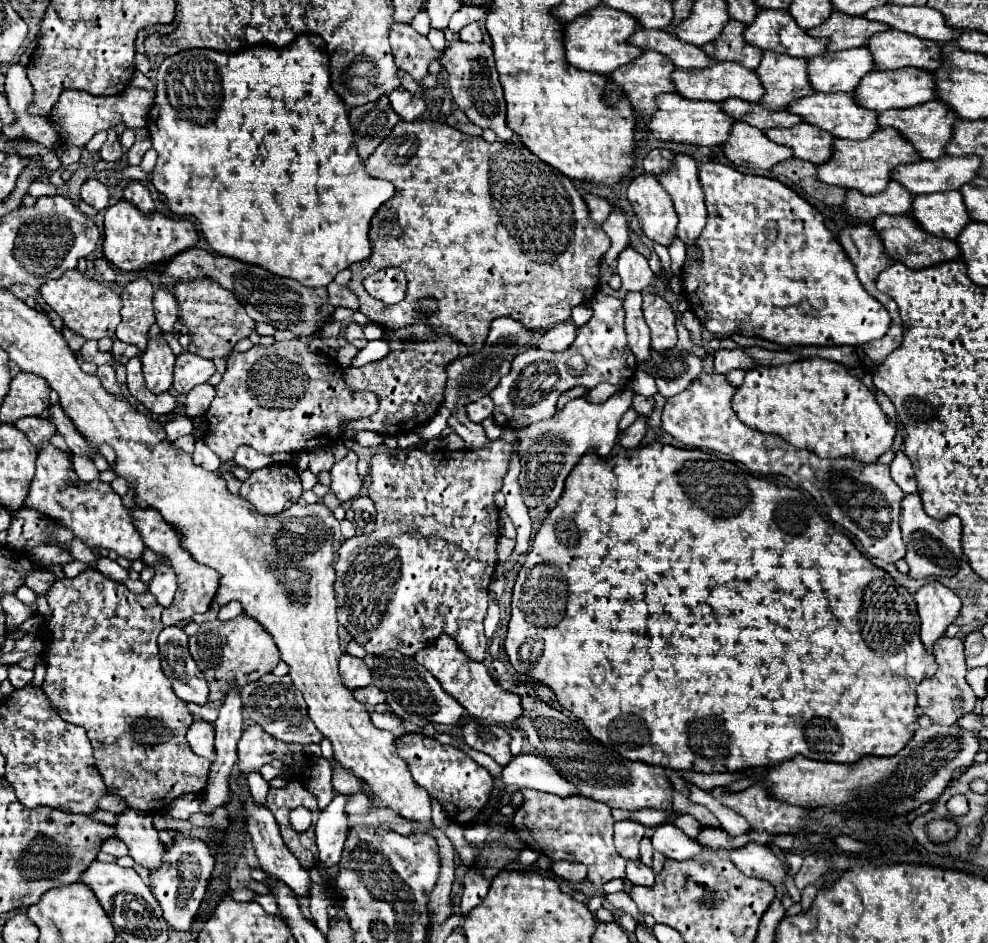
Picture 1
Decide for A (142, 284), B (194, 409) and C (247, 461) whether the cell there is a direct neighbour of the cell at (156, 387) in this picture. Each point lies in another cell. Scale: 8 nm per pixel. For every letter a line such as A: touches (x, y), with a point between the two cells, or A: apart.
A: touches (146, 346)
B: apart
C: apart

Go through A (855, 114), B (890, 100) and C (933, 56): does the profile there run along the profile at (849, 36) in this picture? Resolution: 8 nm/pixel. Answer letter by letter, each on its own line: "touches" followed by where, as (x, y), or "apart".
A: apart
B: apart
C: touches (875, 33)

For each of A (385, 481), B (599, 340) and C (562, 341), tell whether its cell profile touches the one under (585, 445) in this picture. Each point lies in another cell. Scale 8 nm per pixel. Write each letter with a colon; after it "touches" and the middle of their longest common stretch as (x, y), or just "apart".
A: touches (519, 446)
B: touches (537, 421)
C: apart

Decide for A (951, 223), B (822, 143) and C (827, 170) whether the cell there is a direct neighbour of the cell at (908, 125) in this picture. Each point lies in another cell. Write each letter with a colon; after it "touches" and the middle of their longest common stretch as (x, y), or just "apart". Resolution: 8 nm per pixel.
A: apart
B: apart
C: touches (902, 137)

